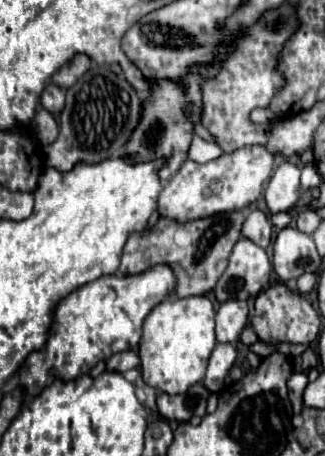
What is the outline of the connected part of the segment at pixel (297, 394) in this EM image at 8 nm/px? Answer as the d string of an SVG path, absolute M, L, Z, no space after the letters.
M295 373L295 375L287 381L287 385L289 385L289 401L291 401L291 405L293 405L295 415L301 413L301 407L303 407L303 391L305 391L307 383L309 383L309 379L307 379L305 373Z

